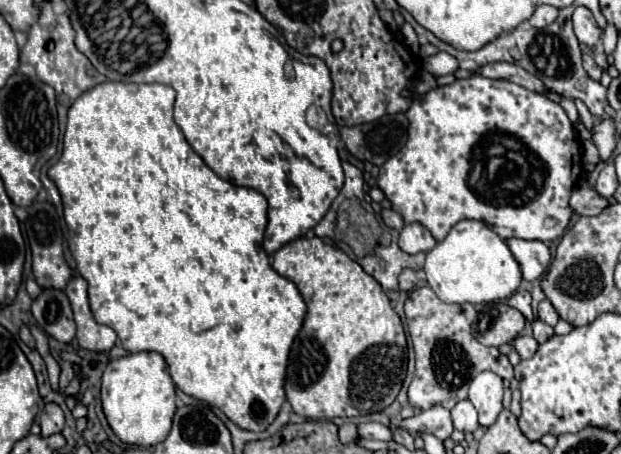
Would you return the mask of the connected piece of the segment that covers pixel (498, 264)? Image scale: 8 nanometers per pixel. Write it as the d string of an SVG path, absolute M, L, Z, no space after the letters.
M460 221L448 237L426 253L424 275L430 289L444 303L494 303L508 299L522 283L520 267L508 245L482 221Z

